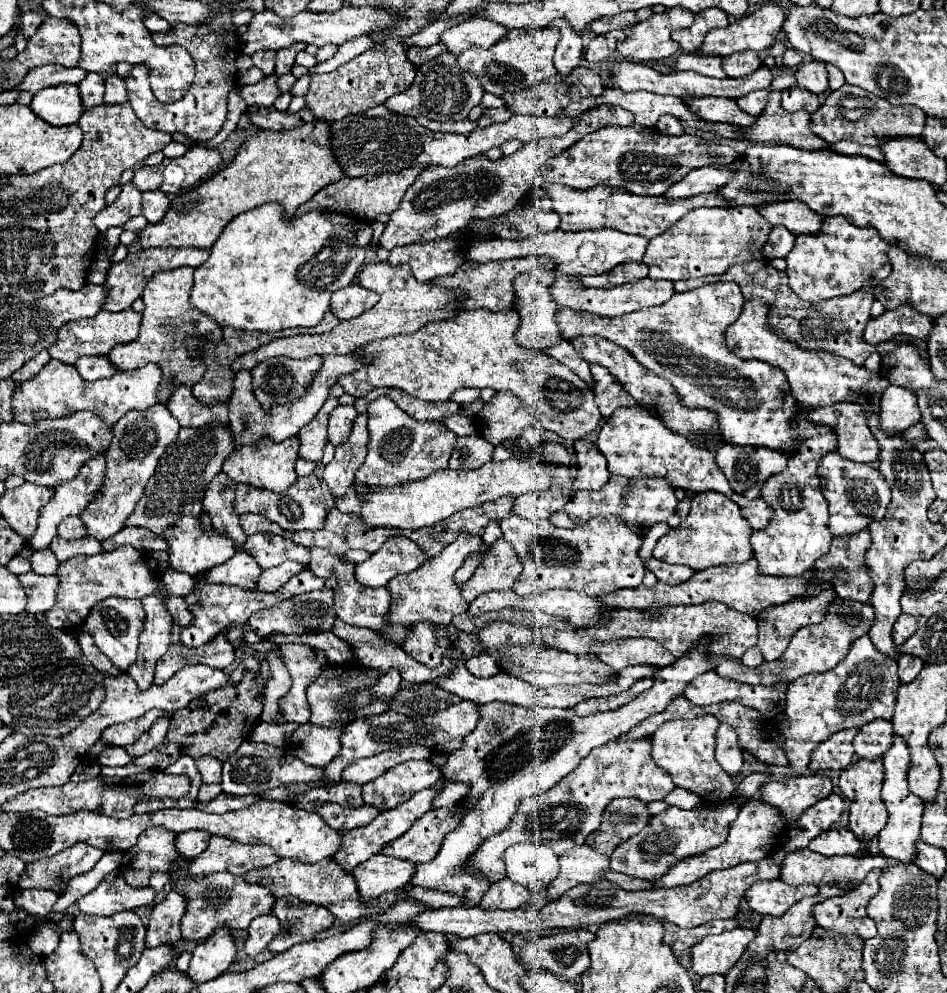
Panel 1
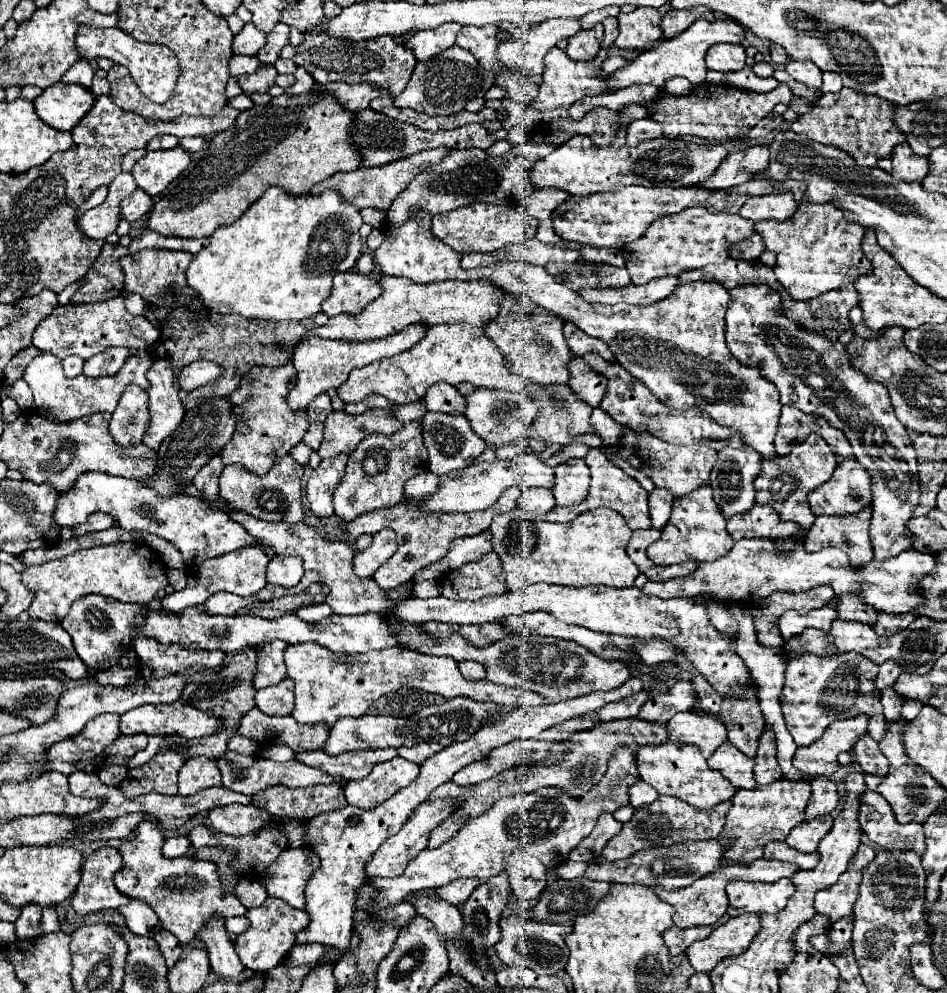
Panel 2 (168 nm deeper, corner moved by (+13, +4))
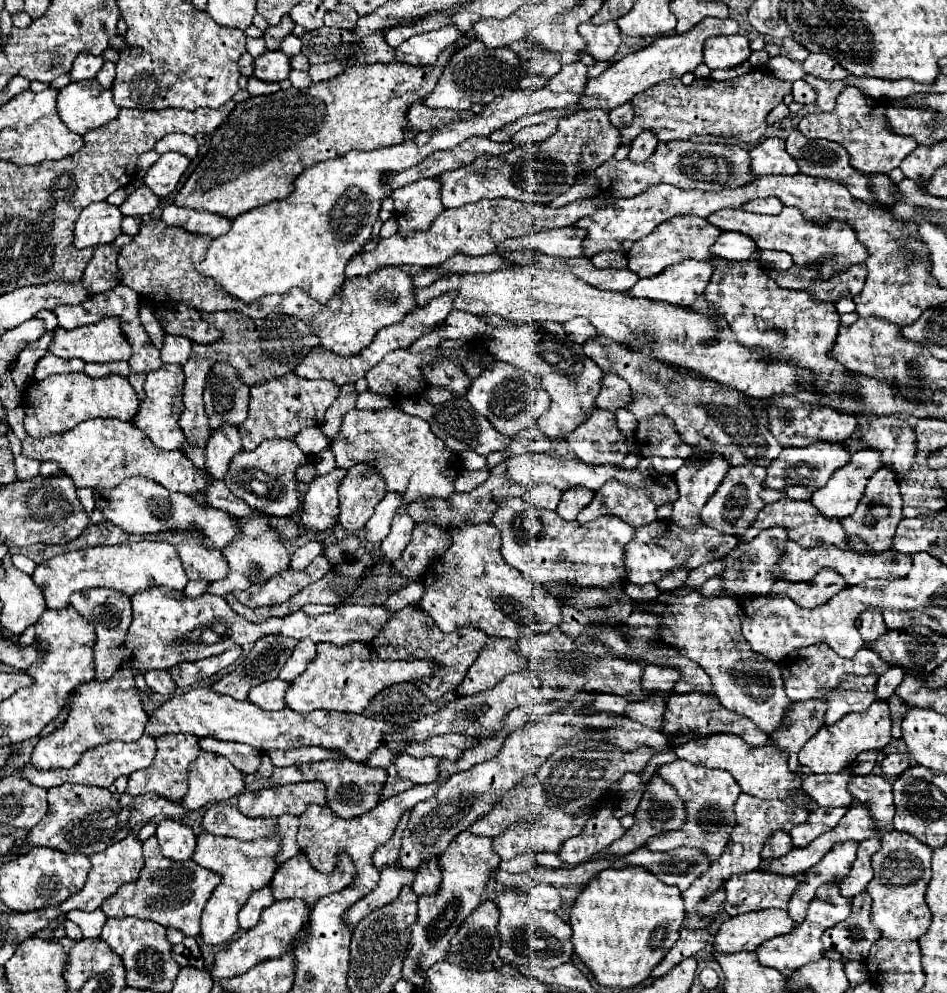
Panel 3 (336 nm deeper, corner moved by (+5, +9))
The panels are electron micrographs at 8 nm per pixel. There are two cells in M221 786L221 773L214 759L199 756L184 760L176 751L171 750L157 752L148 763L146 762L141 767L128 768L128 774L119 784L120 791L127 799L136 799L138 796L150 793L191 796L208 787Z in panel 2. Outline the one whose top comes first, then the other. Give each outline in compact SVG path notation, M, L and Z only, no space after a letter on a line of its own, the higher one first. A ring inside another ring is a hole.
M176 751L157 752L141 767L128 768L128 774L119 784L120 791L127 799L150 793L177 795L178 773L184 763Z
M189 757L178 773L178 791L182 796L191 796L208 787L221 787L220 770L214 759L208 757Z

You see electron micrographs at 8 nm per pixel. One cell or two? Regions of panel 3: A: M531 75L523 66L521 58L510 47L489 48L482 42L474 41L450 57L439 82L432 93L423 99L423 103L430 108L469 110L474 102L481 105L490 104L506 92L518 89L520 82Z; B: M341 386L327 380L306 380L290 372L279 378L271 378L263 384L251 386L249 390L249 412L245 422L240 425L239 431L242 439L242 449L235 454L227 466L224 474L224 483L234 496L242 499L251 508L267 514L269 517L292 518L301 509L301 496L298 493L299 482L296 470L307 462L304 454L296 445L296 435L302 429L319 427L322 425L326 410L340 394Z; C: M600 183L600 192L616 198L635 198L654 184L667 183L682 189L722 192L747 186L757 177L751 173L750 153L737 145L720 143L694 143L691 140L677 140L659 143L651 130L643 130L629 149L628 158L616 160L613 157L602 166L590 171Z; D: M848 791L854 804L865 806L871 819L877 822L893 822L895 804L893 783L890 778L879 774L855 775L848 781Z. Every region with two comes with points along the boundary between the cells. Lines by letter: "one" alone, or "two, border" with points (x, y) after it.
A: one
B: two, border (294, 441), (285, 437), (274, 437), (263, 440), (253, 449), (242, 449)
C: two, border (658, 142), (653, 151), (643, 161), (636, 162), (627, 159)
D: one

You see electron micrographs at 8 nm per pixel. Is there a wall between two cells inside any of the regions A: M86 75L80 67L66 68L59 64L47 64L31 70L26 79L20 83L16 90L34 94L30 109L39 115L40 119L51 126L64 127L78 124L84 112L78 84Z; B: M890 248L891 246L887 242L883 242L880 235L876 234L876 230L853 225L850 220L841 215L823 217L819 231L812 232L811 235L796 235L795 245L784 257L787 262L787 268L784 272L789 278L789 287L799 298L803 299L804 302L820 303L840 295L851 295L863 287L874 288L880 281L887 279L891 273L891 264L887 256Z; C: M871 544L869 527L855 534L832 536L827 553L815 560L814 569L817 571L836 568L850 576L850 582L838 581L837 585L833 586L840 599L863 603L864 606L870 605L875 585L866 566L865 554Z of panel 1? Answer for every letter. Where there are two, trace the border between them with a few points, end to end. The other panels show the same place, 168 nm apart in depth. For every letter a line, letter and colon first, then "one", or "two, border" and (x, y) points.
A: two, border (77, 84), (65, 82), (54, 86), (47, 86), (34, 94)
B: one
C: one

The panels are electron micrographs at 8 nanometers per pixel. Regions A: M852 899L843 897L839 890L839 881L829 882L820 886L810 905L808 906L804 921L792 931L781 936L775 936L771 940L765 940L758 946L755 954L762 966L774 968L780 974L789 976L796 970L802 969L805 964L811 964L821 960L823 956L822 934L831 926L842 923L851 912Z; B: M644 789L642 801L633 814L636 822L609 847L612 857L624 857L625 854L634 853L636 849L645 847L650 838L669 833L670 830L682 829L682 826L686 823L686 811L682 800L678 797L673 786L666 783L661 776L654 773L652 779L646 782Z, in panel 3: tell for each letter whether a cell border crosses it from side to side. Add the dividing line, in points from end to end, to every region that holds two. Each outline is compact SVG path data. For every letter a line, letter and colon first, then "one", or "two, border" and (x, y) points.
A: one
B: one

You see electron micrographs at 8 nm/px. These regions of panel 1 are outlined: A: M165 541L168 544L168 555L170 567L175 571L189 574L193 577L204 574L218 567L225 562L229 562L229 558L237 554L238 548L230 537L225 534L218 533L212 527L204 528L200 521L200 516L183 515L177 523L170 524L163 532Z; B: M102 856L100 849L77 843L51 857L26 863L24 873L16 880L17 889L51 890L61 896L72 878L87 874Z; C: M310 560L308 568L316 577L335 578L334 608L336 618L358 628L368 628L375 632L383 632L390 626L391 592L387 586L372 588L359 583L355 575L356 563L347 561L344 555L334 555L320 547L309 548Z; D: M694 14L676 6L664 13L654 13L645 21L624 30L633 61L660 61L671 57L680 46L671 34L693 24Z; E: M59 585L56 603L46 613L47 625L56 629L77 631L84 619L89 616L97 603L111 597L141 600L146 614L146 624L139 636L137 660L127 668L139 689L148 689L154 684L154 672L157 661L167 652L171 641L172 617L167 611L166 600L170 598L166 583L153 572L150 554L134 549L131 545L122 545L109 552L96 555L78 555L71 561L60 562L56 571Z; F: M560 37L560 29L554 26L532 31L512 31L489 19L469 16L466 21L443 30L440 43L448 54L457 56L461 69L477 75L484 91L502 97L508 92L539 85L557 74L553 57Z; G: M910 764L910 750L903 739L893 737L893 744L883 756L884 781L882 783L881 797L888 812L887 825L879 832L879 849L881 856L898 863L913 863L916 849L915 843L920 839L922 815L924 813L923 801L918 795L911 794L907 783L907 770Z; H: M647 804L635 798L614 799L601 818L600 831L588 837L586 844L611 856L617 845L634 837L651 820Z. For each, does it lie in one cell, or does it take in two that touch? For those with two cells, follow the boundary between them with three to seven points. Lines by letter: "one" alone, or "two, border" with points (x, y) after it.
A: one
B: one
C: one
D: one
E: two, border (141, 600), (153, 593), (158, 593), (165, 600)
F: two, border (513, 31), (509, 34), (504, 34), (487, 47), (472, 44), (457, 56)
G: one
H: one

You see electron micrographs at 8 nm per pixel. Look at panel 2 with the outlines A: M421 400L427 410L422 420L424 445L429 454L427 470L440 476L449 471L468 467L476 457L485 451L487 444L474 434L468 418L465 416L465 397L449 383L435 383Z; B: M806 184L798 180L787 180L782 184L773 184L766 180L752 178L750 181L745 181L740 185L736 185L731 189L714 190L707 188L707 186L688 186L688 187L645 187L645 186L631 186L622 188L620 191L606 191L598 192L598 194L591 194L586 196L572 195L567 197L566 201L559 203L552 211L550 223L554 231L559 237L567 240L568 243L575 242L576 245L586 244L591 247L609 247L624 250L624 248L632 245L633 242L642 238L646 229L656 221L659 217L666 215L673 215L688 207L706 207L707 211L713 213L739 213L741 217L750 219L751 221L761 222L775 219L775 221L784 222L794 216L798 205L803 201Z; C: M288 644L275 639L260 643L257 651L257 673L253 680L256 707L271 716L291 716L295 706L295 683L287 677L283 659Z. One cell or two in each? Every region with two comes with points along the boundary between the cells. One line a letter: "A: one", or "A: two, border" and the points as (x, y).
A: two, border (427, 412), (440, 411), (464, 415)
B: two, border (799, 203), (788, 191), (757, 194), (750, 196), (738, 209), (739, 212)
C: two, border (286, 677), (272, 686), (265, 686), (256, 691)

